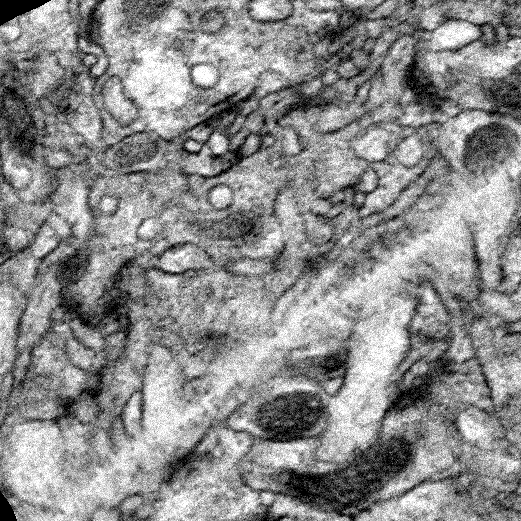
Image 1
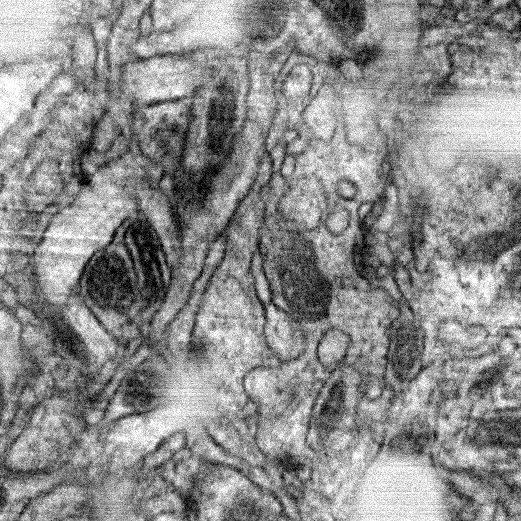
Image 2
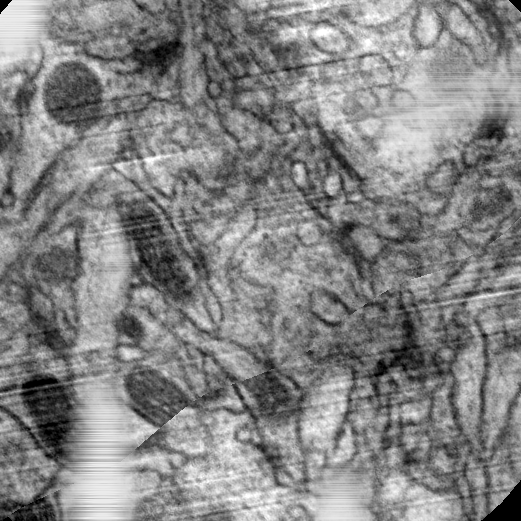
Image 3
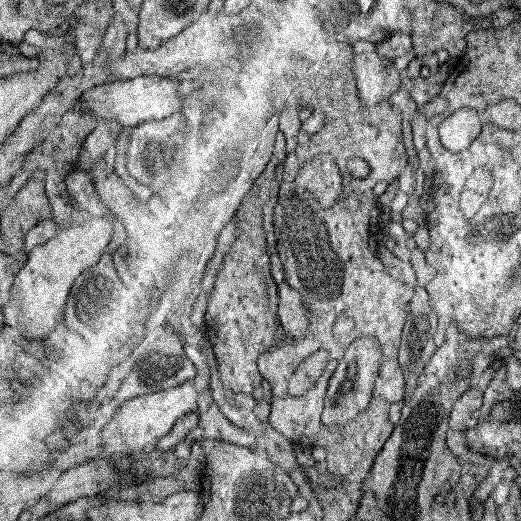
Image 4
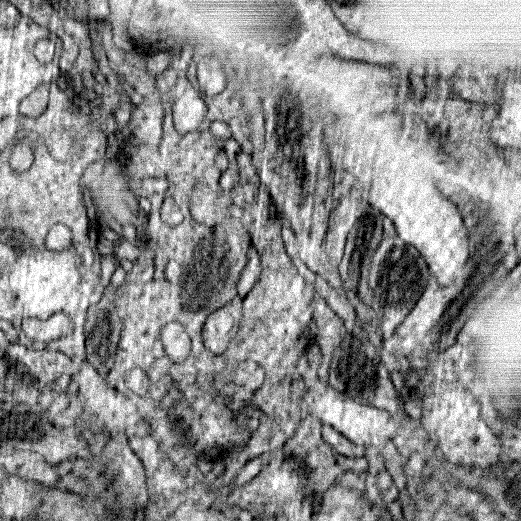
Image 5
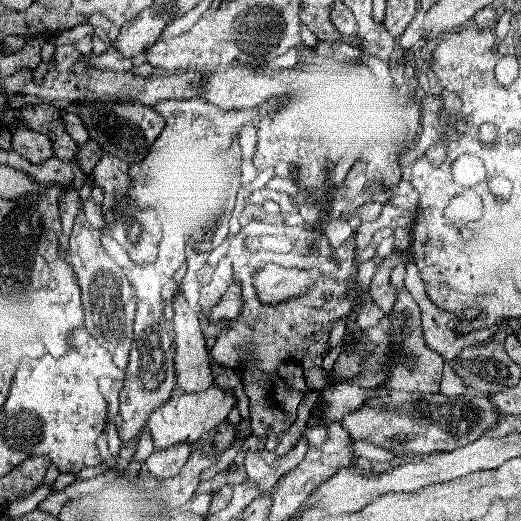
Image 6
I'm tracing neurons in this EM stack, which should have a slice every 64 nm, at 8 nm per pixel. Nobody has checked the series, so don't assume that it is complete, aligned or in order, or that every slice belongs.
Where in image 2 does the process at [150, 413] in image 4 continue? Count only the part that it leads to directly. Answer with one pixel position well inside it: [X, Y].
[132, 438]

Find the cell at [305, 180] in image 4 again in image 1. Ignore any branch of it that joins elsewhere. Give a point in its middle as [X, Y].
[204, 303]

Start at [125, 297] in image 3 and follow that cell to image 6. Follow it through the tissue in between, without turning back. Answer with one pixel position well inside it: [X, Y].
[194, 131]

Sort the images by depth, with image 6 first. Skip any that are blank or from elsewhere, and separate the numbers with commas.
6, 3, 1, 5, 2, 4

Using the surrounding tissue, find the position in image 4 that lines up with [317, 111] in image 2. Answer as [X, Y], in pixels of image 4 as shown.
[331, 91]

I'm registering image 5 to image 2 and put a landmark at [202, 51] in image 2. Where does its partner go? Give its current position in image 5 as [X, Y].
[329, 60]

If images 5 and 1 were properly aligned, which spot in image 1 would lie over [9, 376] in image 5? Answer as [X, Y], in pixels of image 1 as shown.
[58, 87]

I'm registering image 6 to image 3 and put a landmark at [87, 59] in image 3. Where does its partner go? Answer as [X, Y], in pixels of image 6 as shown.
[293, 15]

